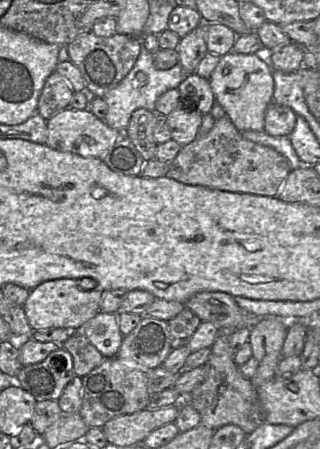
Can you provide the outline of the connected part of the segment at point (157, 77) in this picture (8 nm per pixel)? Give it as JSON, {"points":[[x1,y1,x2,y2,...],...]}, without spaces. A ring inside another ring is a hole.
{"points":[[140,40,140,55,127,76,104,97,102,97,108,106,108,110,103,121,111,128,118,131,124,131,128,125,132,113,140,108,155,112,156,100,166,91,178,88,188,74,185,73,182,66,176,64,168,70,159,70,154,65,154,53,150,53]]}

